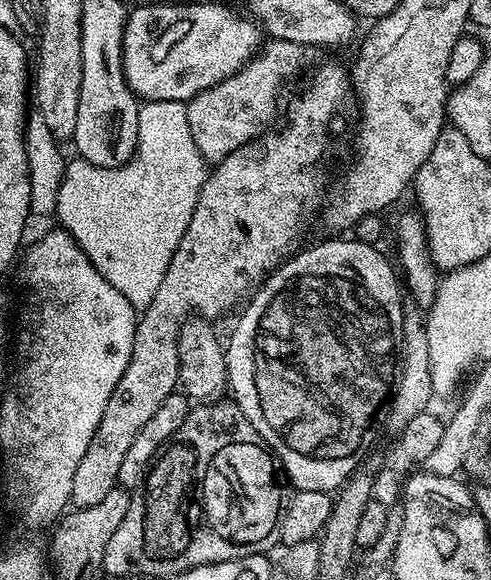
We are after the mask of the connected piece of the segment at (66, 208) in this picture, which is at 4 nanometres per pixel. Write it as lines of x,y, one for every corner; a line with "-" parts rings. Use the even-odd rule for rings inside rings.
177,101
144,102
139,108
139,146
137,148
137,157
130,159
129,162
123,163
119,167
98,167
89,161
75,157
72,158
72,163
63,171
63,159
57,153
57,147
59,147
58,140
55,140
52,134
49,133
44,119
37,113
28,116
25,125
24,143
27,147
27,160
30,163
30,207
32,214
34,216
49,215
55,210
59,214
60,221
63,222
60,223
62,230
68,231
77,241
77,245
81,245
85,257
89,257
89,261
97,269
97,273
101,273
101,277
105,277
105,281
109,281
109,285
113,285
113,289
117,289
117,293
122,293
125,301
129,301
135,308
142,309
147,307
149,301
153,301
153,293
157,293
157,289
161,289
161,281
169,269
169,261
173,257
173,253
177,249
177,245
193,217
193,209
197,205
199,190
203,188
203,182
206,181
209,174
208,160
203,158
203,154
199,151
197,141
193,139
193,133
189,127
187,103
178,103

